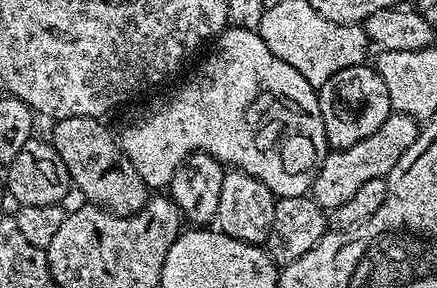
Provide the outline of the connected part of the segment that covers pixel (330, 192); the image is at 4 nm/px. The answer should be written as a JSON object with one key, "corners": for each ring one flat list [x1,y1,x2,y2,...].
{"corners":[[390,113,387,121,383,121,383,125,379,125,379,129,371,133,371,137,363,137,363,141,355,141,355,145,350,147,330,150,315,177,311,197,326,212,334,211,339,205,343,205,343,201,348,201,366,181,388,177,391,169,399,165,399,157,403,157,403,153,407,153,407,149,415,145,418,134,418,120,409,115]]}

